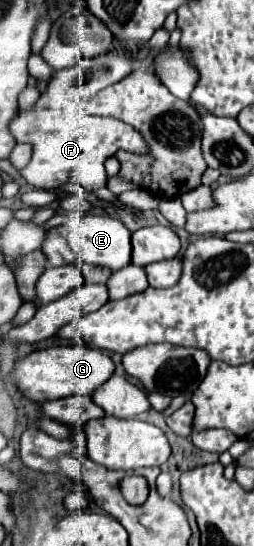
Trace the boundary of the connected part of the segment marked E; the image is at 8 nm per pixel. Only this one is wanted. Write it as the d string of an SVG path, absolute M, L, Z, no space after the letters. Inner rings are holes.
M71 213L69 215L69 229L71 229L71 235L69 235L69 245L75 253L79 253L79 259L83 263L89 263L89 265L101 265L101 267L107 267L107 269L113 269L113 271L119 271L123 267L127 267L131 263L131 231L115 217L109 217L109 215L89 215L89 213Z

